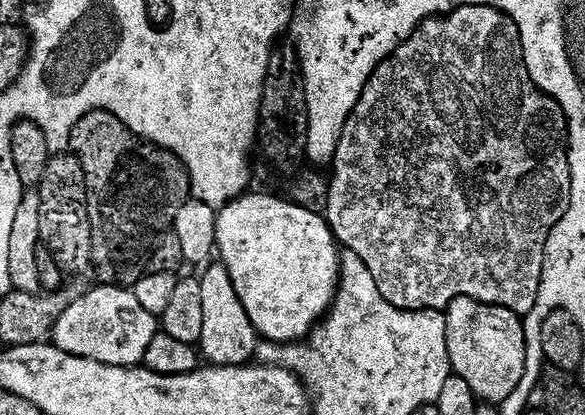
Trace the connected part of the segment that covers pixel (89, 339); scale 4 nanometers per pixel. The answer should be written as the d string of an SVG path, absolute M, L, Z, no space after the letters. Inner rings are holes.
M97 284L59 316L51 338L70 353L99 358L113 366L135 366L146 357L158 333L158 315L150 312L132 289Z

